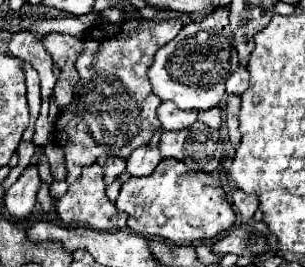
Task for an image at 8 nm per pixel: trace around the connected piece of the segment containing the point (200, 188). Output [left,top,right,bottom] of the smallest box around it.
[115,158,235,244]

